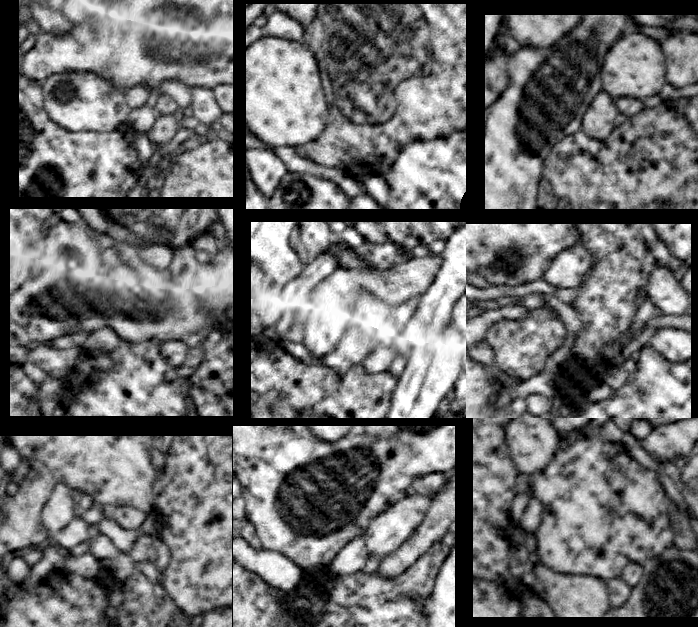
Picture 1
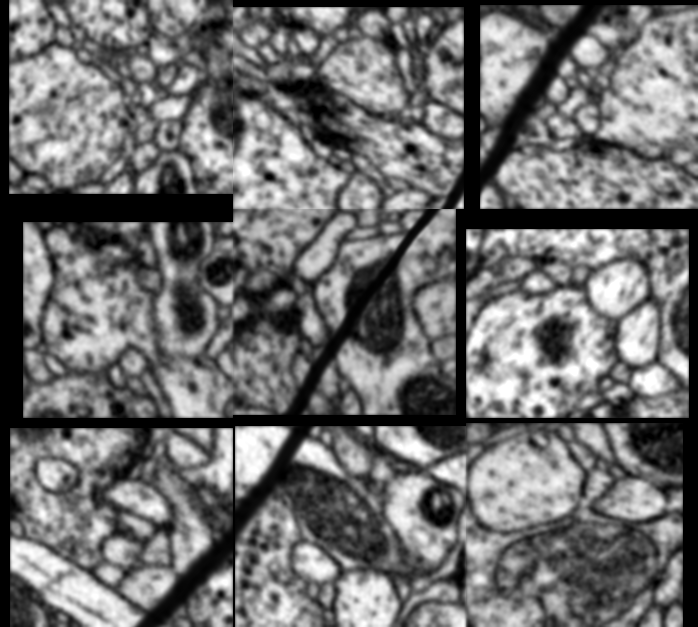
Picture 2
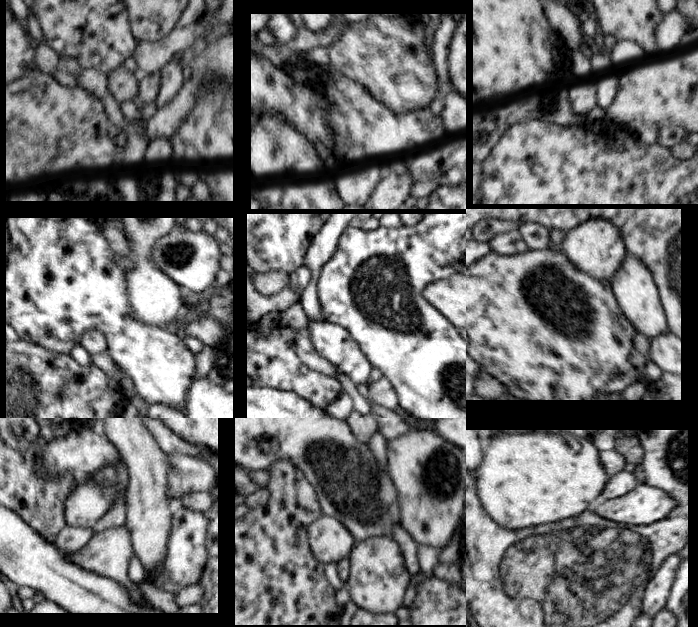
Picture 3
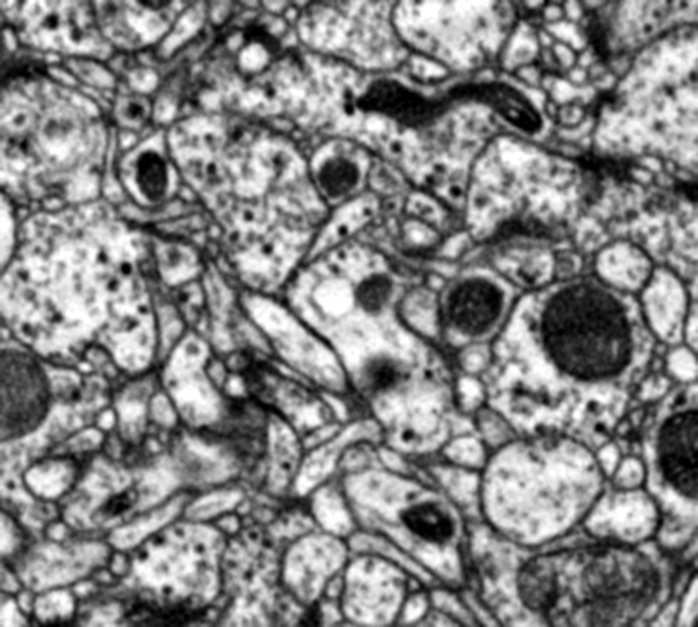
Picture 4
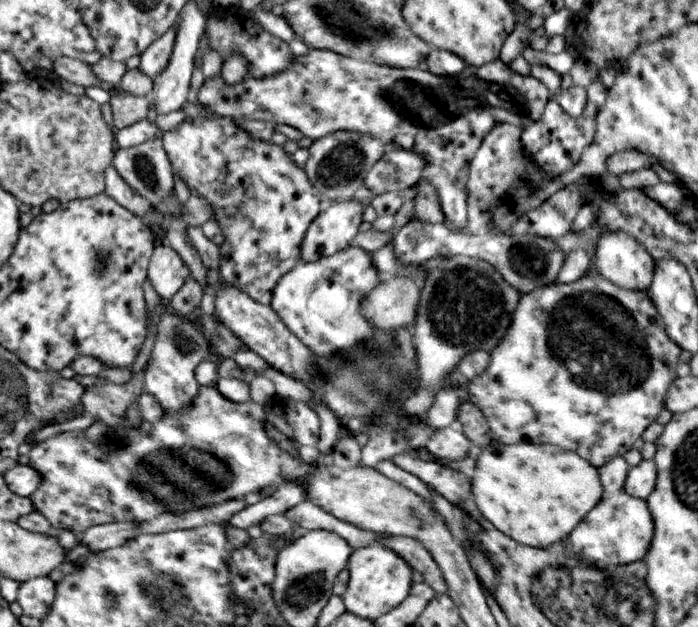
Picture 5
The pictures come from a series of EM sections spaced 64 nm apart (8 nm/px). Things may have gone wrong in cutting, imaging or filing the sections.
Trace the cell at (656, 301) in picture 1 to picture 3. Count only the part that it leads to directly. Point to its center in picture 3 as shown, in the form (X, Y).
(394, 191)

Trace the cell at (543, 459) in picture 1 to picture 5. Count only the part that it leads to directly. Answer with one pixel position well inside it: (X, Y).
(621, 259)

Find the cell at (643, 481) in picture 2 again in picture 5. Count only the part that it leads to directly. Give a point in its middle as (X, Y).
(620, 530)

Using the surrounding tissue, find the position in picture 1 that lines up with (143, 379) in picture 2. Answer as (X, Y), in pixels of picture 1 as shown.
(198, 342)

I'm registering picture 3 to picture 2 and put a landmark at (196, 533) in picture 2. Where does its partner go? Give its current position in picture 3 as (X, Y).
(152, 481)

